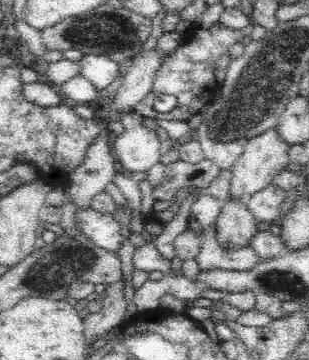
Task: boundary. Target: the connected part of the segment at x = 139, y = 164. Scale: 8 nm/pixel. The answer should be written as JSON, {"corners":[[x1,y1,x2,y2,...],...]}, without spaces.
{"corners":[[137,111,120,115,123,132,112,138,112,149,129,171,146,171,159,163,161,142,157,130,143,125]]}

